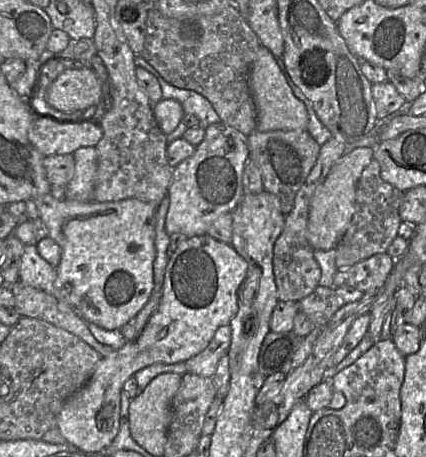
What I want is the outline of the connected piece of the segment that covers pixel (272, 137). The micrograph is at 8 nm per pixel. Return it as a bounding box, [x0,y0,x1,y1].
[248,129,321,215]

